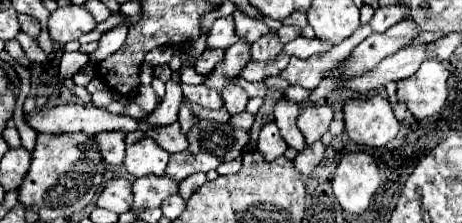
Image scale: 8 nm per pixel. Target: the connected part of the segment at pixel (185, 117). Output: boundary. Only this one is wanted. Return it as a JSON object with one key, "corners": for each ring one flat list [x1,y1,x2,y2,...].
{"corners":[[181,105,179,109,179,125,181,125,181,131,189,131,193,127,193,123,199,123,199,119,191,113,191,109,187,105]]}

